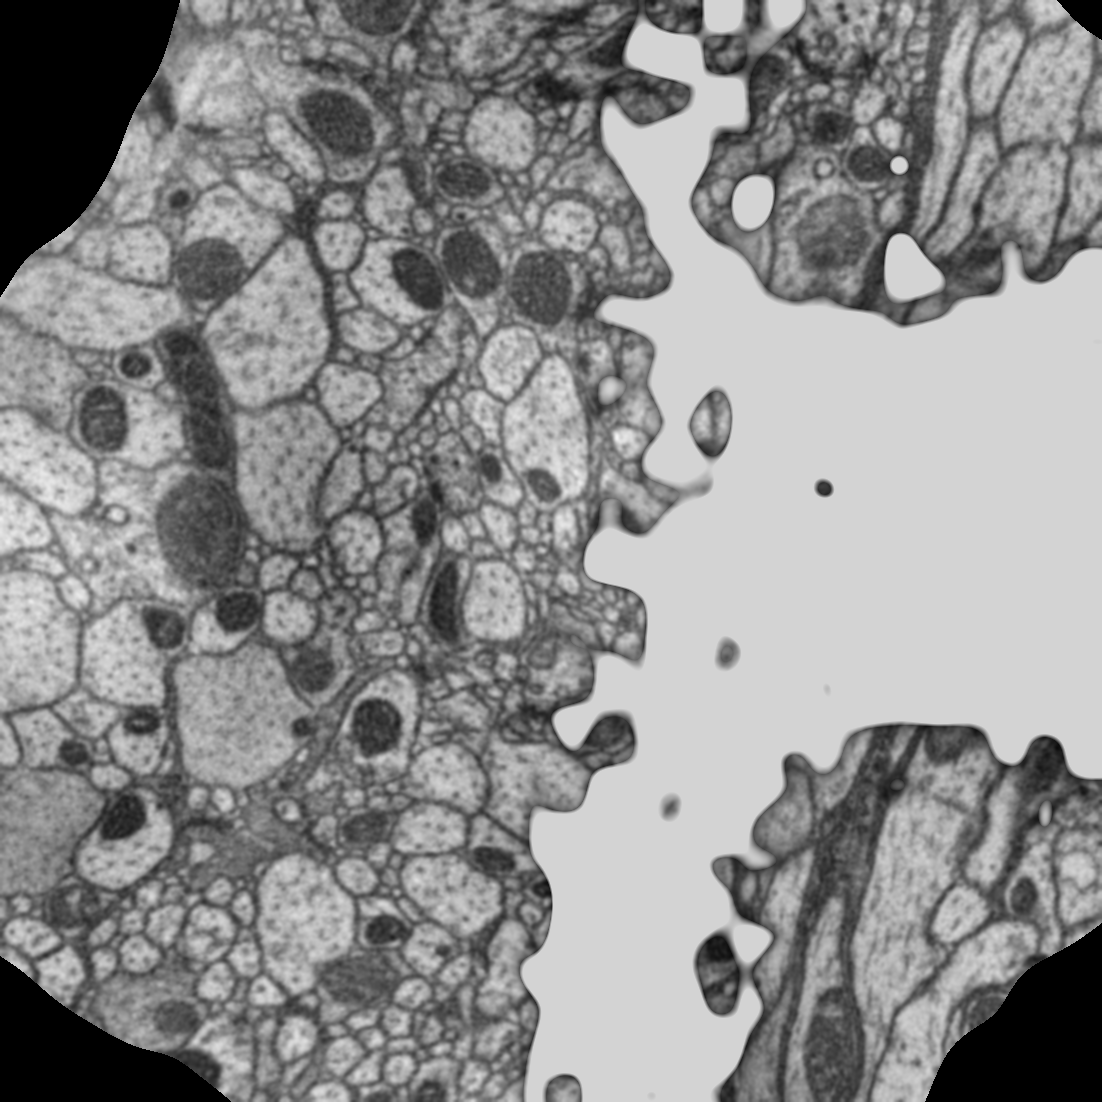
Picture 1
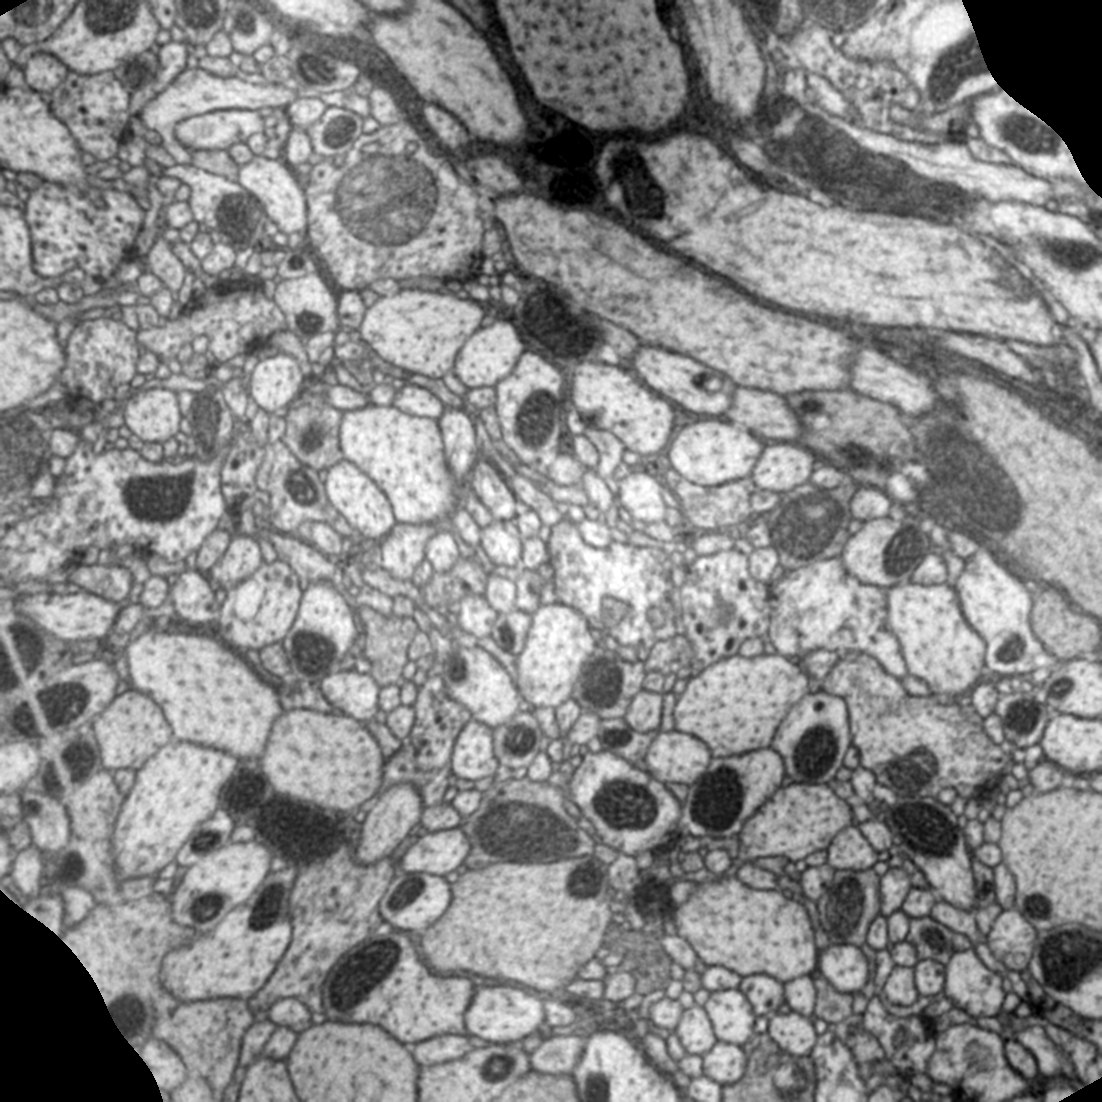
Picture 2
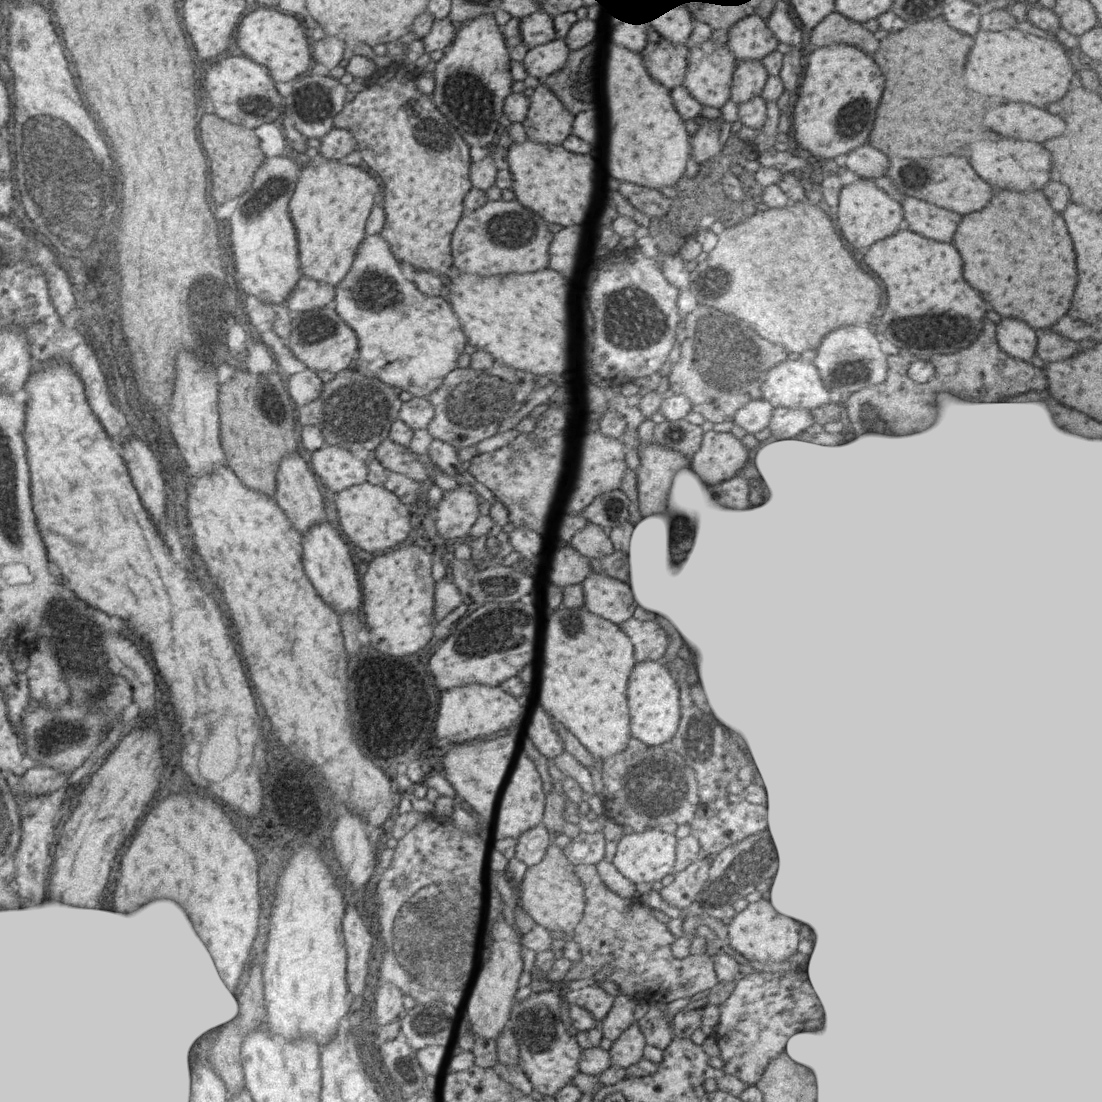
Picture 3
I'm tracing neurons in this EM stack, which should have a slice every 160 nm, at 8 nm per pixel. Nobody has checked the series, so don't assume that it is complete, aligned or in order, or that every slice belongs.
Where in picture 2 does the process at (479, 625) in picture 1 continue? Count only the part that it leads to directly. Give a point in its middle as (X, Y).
(558, 640)

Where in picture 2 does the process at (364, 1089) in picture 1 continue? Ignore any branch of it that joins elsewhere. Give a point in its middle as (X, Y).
(930, 940)

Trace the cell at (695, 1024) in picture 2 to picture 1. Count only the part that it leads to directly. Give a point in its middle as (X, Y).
(163, 922)

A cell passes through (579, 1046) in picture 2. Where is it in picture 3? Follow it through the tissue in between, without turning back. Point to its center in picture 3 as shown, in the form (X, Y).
(868, 162)

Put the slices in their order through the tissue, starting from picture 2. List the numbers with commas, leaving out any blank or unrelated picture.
2, 3, 1

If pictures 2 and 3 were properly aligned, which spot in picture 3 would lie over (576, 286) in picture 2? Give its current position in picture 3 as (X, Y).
(361, 730)

